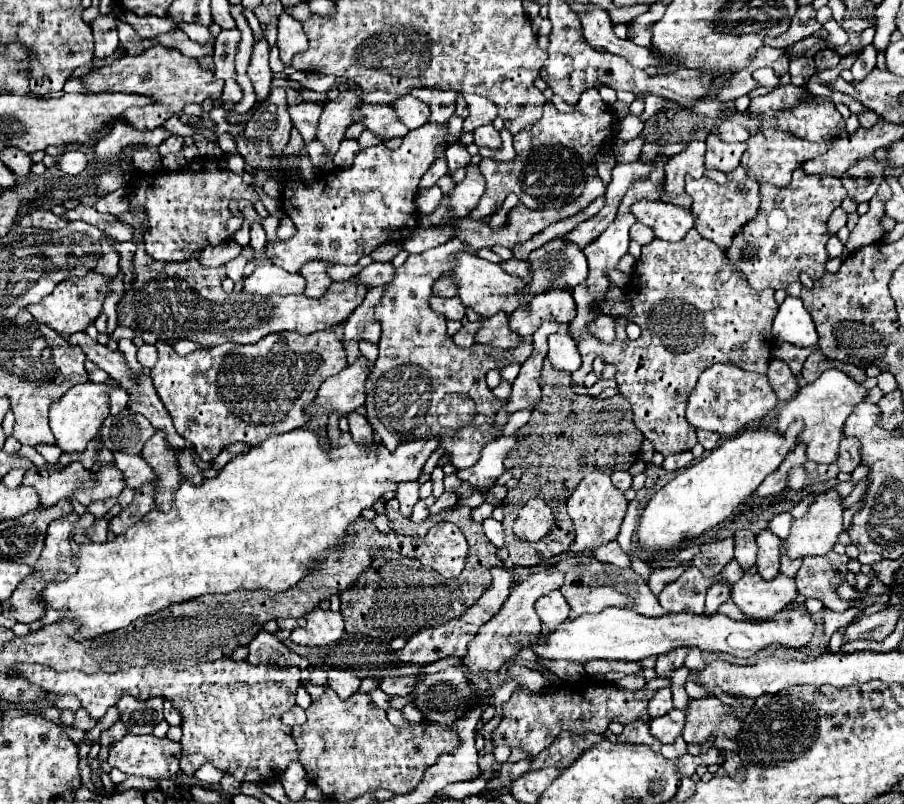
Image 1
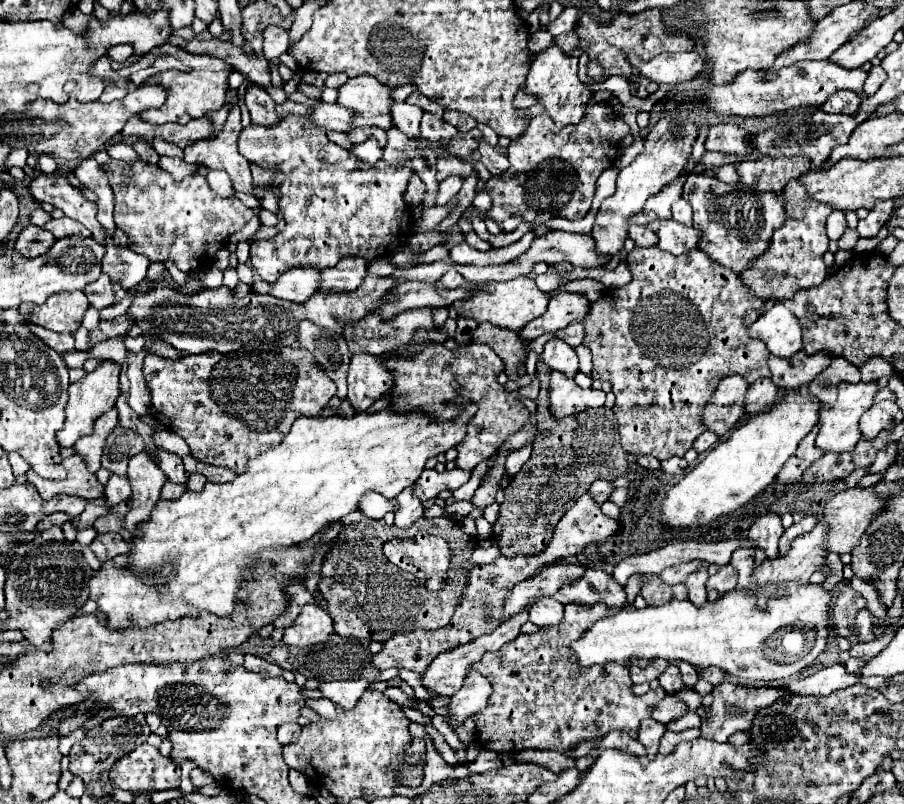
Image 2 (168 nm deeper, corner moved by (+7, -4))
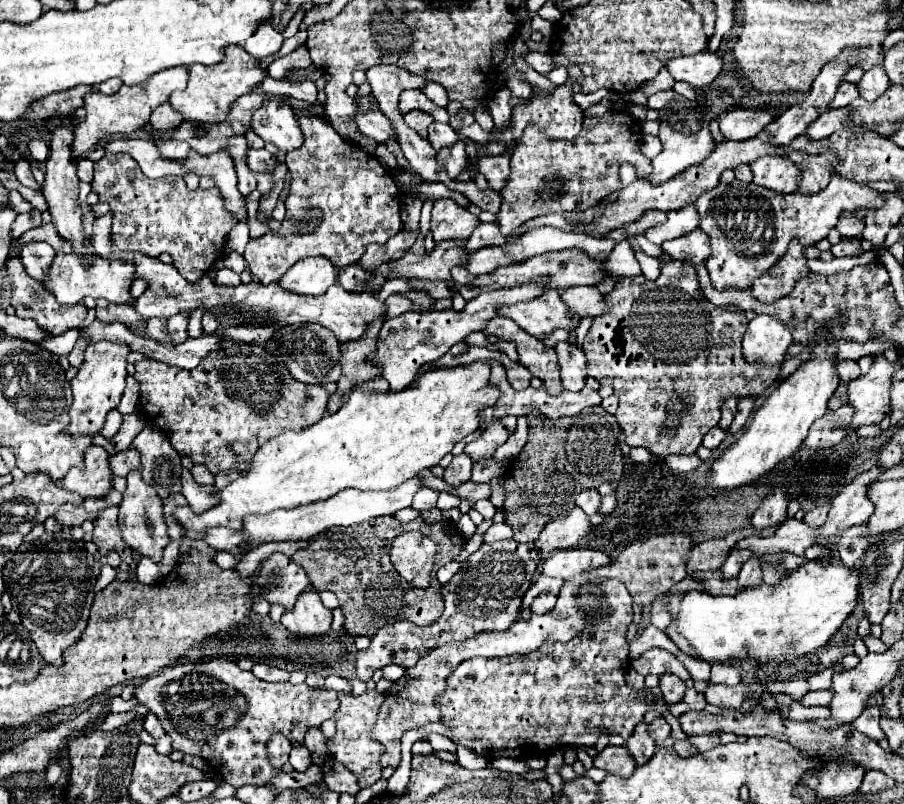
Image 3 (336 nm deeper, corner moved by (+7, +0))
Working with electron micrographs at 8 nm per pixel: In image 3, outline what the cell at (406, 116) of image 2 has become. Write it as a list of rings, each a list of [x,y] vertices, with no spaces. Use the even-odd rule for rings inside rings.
[[[410,110],[410,112],[406,112],[406,114],[404,114],[404,120],[406,120],[406,124],[408,124],[412,130],[416,130],[422,138],[426,138],[426,128],[428,128],[428,124],[434,122],[432,116],[428,116],[426,112],[420,112],[420,110]]]

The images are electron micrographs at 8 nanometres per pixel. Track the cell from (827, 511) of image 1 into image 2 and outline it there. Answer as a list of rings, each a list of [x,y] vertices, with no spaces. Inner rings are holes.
[[[856,486],[856,488],[848,488],[848,490],[838,492],[826,504],[824,514],[818,516],[820,520],[826,520],[830,524],[828,538],[826,538],[826,550],[836,552],[836,554],[852,552],[852,548],[860,542],[860,536],[868,528],[868,522],[872,522],[872,516],[876,516],[876,512],[880,512],[880,508],[884,508],[884,500],[888,500],[888,494],[878,494],[870,486],[868,488]]]

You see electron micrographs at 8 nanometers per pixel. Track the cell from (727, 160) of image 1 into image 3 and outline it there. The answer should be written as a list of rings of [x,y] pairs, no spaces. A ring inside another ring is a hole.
[[[730,110],[720,118],[720,132],[726,140],[750,140],[774,120],[764,110]]]

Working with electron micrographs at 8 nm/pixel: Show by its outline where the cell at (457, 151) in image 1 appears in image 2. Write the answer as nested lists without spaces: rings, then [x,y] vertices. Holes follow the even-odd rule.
[[[448,176],[444,182],[440,182],[438,196],[436,196],[436,206],[446,206],[462,188],[462,178],[460,176]]]

